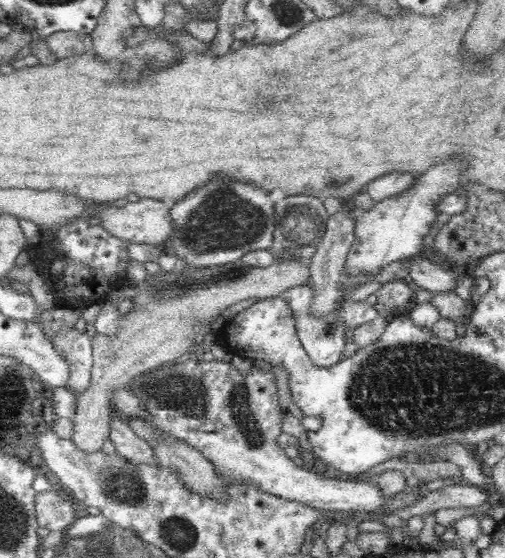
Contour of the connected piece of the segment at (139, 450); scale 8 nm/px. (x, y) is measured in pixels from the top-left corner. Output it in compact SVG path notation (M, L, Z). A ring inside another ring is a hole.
M114 411L111 414L109 438L112 440L118 455L122 456L129 464L159 466L160 462L155 455L153 446L147 440L137 436L125 417Z

